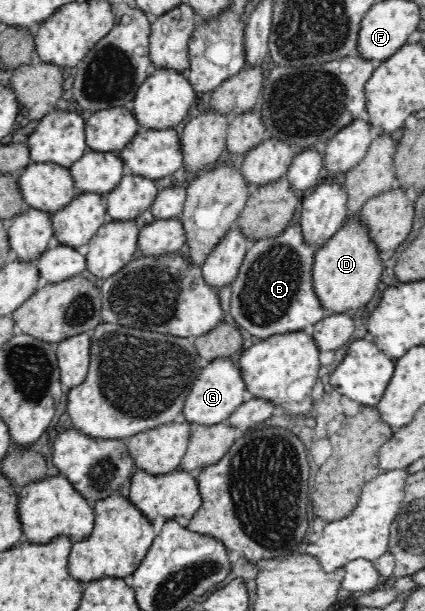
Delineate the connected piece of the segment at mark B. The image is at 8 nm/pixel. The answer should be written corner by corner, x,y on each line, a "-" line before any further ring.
288,226
271,239
259,239
247,251
231,286
229,319
263,341
271,335
310,330
329,315
314,292
312,267
317,247
307,245
300,226

